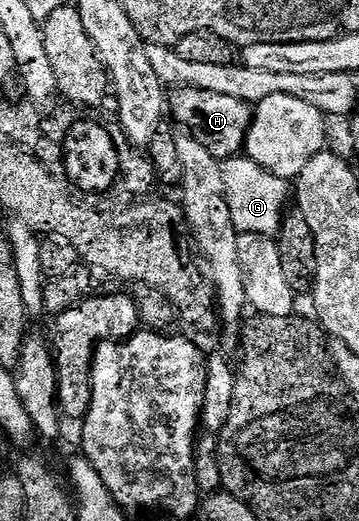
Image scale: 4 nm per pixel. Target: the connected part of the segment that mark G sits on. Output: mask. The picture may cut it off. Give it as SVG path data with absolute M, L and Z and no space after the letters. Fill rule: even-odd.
M242 154L221 161L221 166L228 210L232 210L232 222L237 226L239 233L251 232L261 236L277 237L282 229L282 217L288 208L286 199L289 196L291 199L292 196L291 185Z

